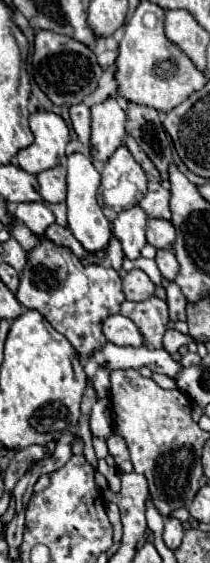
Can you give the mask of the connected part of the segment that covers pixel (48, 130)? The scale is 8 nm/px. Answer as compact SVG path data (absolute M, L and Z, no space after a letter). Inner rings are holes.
M38 111L30 115L30 129L34 143L16 155L18 167L32 175L58 167L66 157L66 145L70 141L66 121L56 113Z

